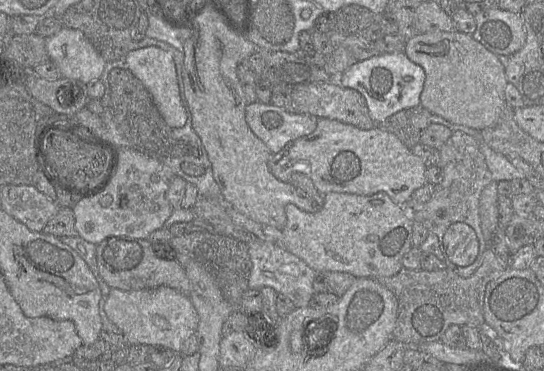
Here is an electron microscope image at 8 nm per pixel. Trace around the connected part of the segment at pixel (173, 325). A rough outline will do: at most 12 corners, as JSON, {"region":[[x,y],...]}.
{"region":[[110,289],[104,310],[127,344],[180,353],[196,334],[189,296]]}

